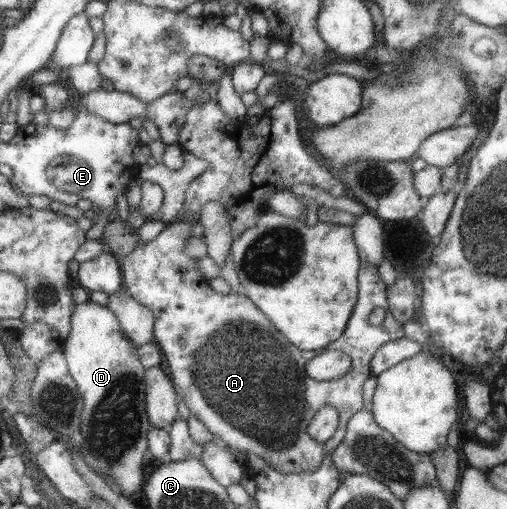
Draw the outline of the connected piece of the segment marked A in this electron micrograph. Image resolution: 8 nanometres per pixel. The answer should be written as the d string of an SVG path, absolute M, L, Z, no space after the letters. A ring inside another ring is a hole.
M176 218L165 224L151 241L138 240L128 255L117 256L123 279L122 289L153 313L153 341L163 355L162 365L172 380L174 391L178 398L182 398L189 413L203 423L213 436L218 437L225 445L237 449L239 453L254 453L278 473L298 475L314 472L322 459L330 455L342 441L346 424L352 415L362 409L362 383L372 374L369 361L373 353L386 341L403 336L401 323L391 316L387 306L386 286L378 276L377 266L361 262L357 273L357 300L353 312L340 337L324 348L337 349L348 355L351 359L350 367L341 376L315 383L306 375L305 365L306 361L320 351L304 351L288 343L288 339L284 339L284 335L272 325L268 317L243 293L224 296L212 291L209 280L198 270L198 259L188 257L184 250L184 243L193 233L198 232L195 226L197 224L190 219ZM376 306L382 306L387 311L378 327L366 323L366 316ZM294 379L302 379L302 391L294 387ZM326 405L335 408L339 420L336 433L332 434L327 445L323 445L310 438L305 429L310 419L316 415L316 411Z

